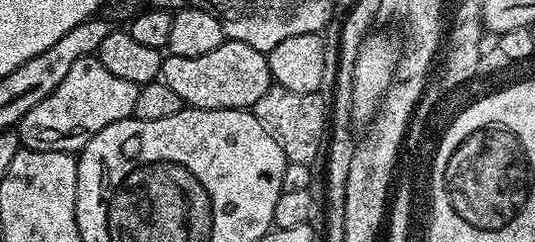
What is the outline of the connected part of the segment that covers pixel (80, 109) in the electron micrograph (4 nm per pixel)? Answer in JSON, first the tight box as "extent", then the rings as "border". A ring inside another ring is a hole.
{"extent":[18,55,140,152],"border":[[[96,55],[78,57],[73,67],[66,72],[66,77],[50,97],[38,101],[30,113],[26,113],[18,124],[21,148],[30,151],[66,151],[79,152],[106,125],[114,121],[133,118],[135,101],[140,87],[135,83],[110,73],[106,65]]]}

